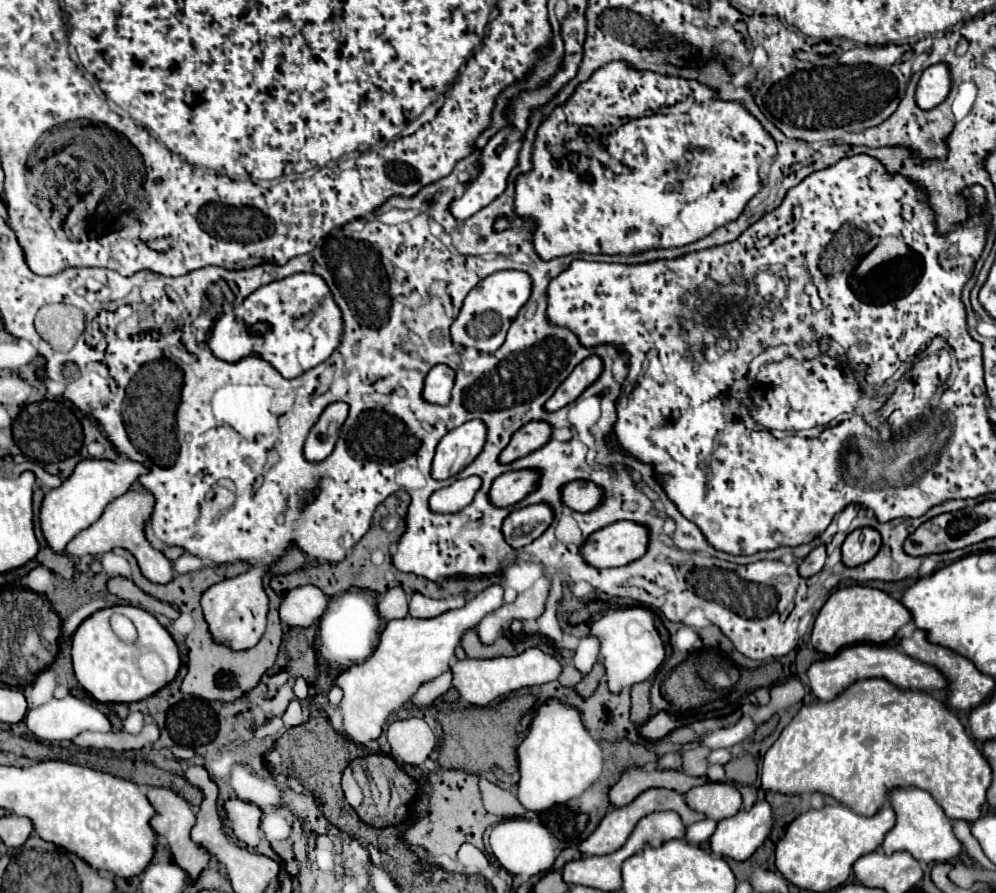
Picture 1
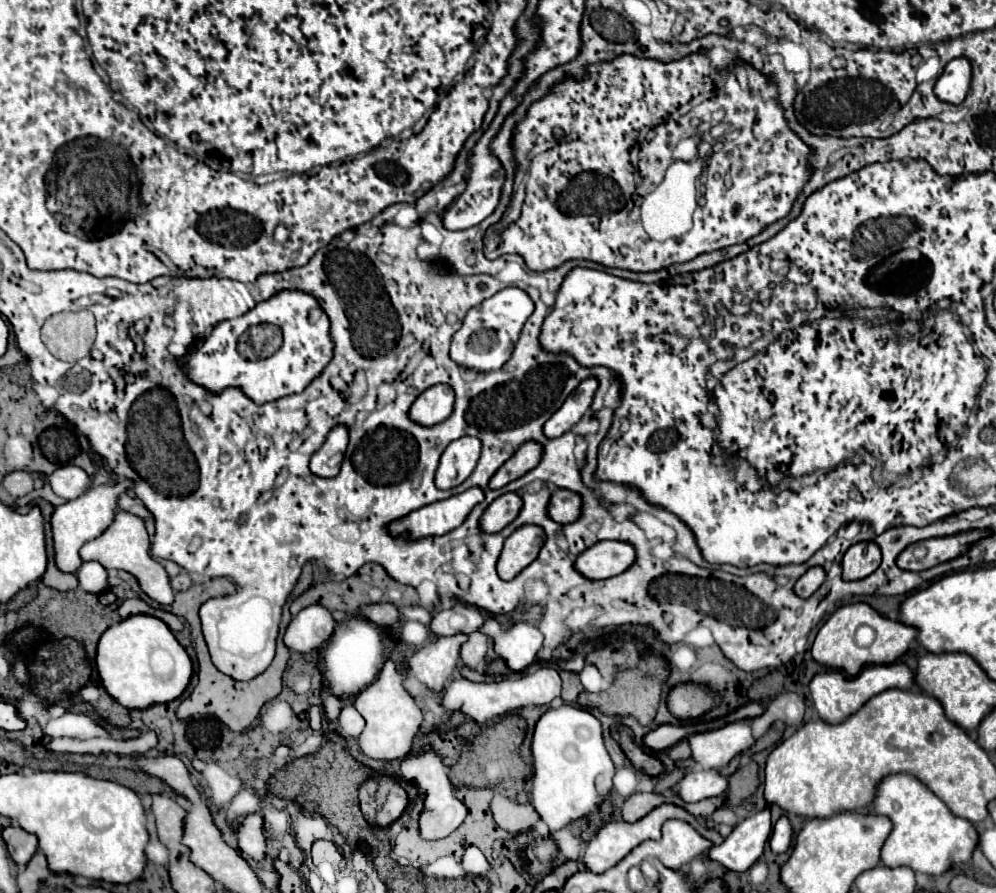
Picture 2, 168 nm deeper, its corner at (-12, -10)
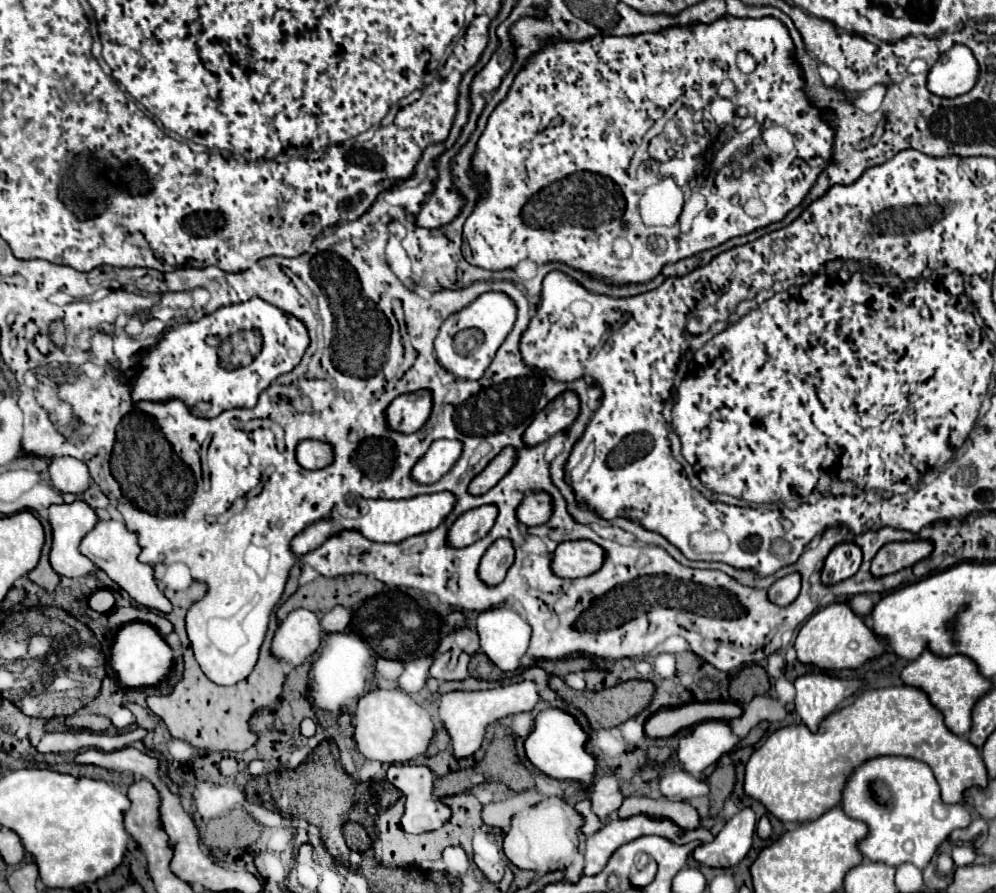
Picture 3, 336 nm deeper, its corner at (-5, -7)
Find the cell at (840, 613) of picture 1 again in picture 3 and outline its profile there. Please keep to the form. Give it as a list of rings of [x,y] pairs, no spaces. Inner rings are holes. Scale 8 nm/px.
[[[832,603],[814,615],[800,627],[794,649],[798,655],[800,663],[816,665],[824,671],[834,671],[834,669],[858,669],[862,667],[868,659],[878,657],[884,651],[884,641],[878,639],[870,627],[864,625],[864,621],[844,603]]]

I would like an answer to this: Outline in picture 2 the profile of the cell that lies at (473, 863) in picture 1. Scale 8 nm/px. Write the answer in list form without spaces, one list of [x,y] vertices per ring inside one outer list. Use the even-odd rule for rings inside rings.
[[[475,846],[467,848],[461,862],[465,872],[471,877],[484,877],[491,866],[486,860],[484,854]]]

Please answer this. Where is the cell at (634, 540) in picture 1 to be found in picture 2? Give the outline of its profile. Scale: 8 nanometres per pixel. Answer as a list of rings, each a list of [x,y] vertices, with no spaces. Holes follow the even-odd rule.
[[[621,540],[597,542],[575,560],[575,568],[591,580],[605,580],[623,574],[631,564],[635,564],[635,548]]]

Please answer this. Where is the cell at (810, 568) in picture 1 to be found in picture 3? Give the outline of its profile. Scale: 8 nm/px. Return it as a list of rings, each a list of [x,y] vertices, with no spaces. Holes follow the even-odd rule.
[[[792,573],[782,579],[778,579],[770,589],[768,589],[768,599],[780,607],[790,605],[800,593],[800,575]]]

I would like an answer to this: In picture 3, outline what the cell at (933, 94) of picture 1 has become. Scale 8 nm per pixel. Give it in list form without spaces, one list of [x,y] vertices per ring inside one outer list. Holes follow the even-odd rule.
[[[954,45],[938,57],[928,73],[928,91],[938,97],[968,93],[978,79],[980,67],[966,45]]]

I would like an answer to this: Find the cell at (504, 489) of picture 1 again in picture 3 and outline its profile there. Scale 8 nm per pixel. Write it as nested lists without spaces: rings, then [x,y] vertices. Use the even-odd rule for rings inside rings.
[[[484,505],[460,515],[448,529],[448,545],[460,549],[482,539],[494,525],[498,511],[494,505]]]

